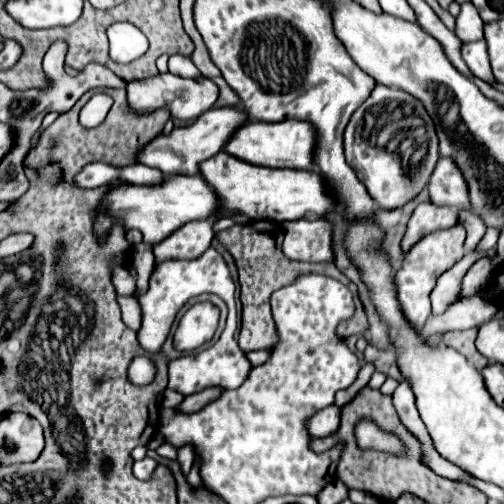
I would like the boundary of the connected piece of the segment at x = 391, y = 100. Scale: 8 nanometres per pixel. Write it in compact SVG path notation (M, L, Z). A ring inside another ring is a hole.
M378 84L344 130L344 152L358 180L368 184L368 194L382 208L398 208L428 184L438 160L438 136L420 100L400 88Z

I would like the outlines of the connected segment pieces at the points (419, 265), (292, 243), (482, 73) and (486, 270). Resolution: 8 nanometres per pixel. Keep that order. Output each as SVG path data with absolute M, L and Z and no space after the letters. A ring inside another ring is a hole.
M454 224L452 228L444 228L444 230L436 230L432 234L426 234L422 240L418 240L408 254L404 256L396 276L394 276L394 286L396 286L396 298L400 300L400 308L402 314L406 318L406 322L412 328L422 328L424 322L428 320L428 316L432 314L430 308L430 292L436 286L438 276L448 270L450 266L454 266L458 260L462 260L464 252L464 240L466 240L466 230L462 224Z
M300 218L296 222L284 222L284 230L286 236L282 252L288 260L334 264L332 222L324 218Z
M484 40L476 42L464 42L462 44L462 58L468 64L468 68L482 80L494 80L488 64L488 54L486 54L486 44Z
M484 256L480 258L464 276L462 280L462 292L460 296L468 296L468 294L478 294L486 288L488 284L488 276L490 276L490 270L492 270L492 258Z

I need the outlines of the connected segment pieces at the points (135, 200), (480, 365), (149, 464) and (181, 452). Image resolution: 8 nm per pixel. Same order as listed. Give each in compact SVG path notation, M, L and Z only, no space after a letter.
M172 176L158 186L134 186L134 184L118 186L104 198L104 208L106 214L102 214L96 220L96 232L100 238L104 238L104 234L112 226L110 216L116 216L124 222L126 228L140 230L144 243L156 246L160 244L160 240L166 240L172 232L176 232L184 224L194 220L206 220L208 216L218 214L220 198L214 192L214 188L200 176Z
M478 326L470 328L470 330L448 330L442 334L442 344L456 348L460 354L464 354L468 358L468 362L472 362L476 366L476 370L484 370L486 366L490 366L490 360L484 358L478 350L476 350L476 334L478 334Z
M142 458L138 462L134 462L134 474L136 478L140 480L150 480L152 478L152 472L156 470L156 460L154 458Z
M192 446L178 448L178 462L180 462L180 468L182 468L184 474L190 472L190 468L192 468L192 462L194 462L194 454L192 452L194 452Z

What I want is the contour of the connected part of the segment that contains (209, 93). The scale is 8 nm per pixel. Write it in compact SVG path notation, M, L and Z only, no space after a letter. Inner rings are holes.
M170 72L156 74L152 78L144 78L144 80L134 80L126 86L126 92L128 92L128 106L138 116L166 108L170 112L170 116L178 118L178 120L196 120L204 110L210 110L218 98L218 86L212 80L176 78Z

